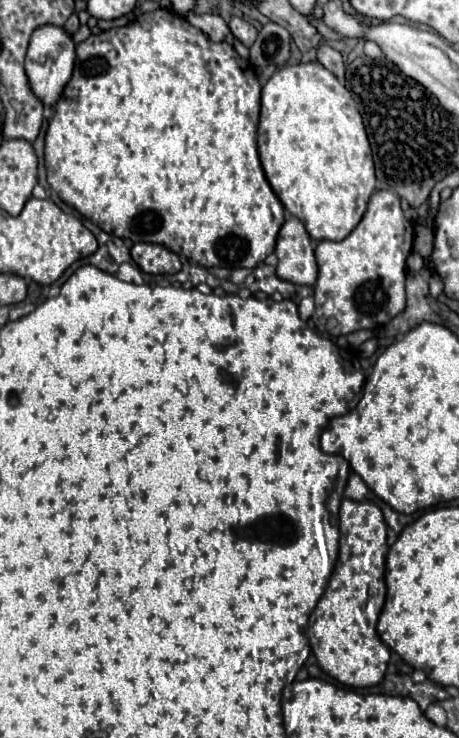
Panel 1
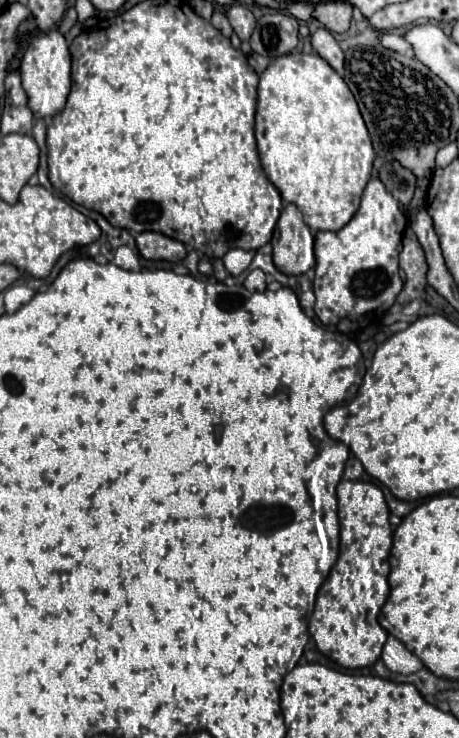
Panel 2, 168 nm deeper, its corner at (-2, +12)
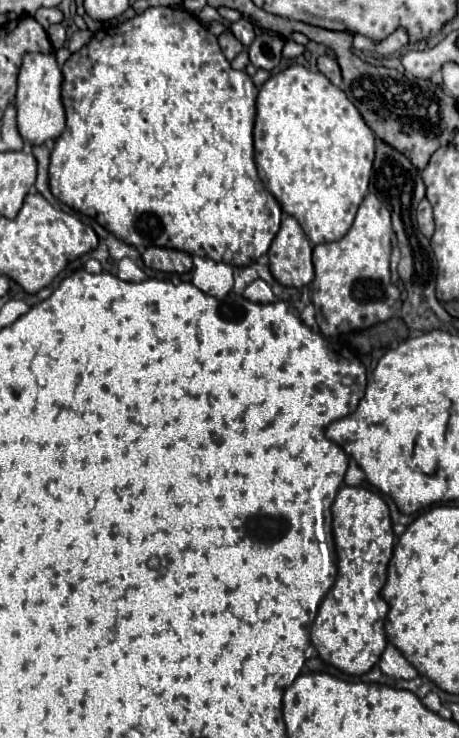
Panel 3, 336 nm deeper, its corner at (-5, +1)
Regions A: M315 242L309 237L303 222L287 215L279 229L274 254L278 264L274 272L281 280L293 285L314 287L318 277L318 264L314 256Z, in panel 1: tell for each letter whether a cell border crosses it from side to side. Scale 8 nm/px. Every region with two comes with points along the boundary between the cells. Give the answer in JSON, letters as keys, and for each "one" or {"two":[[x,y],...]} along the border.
{"A":"one"}

